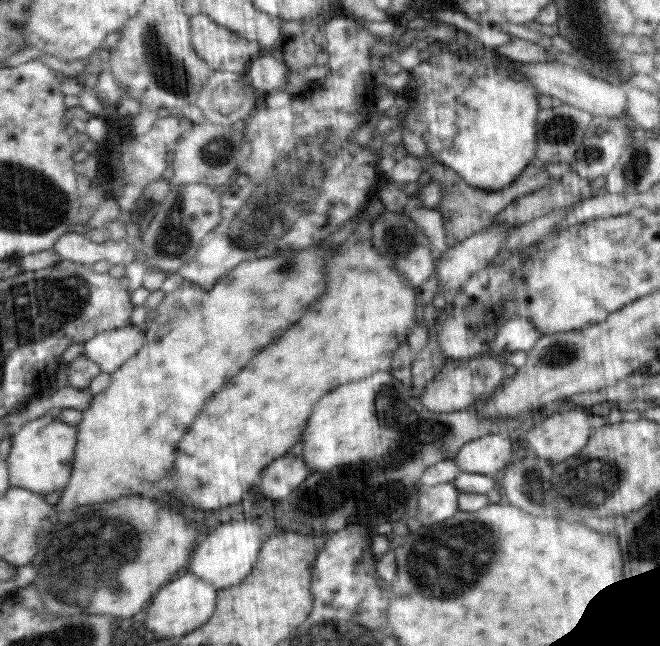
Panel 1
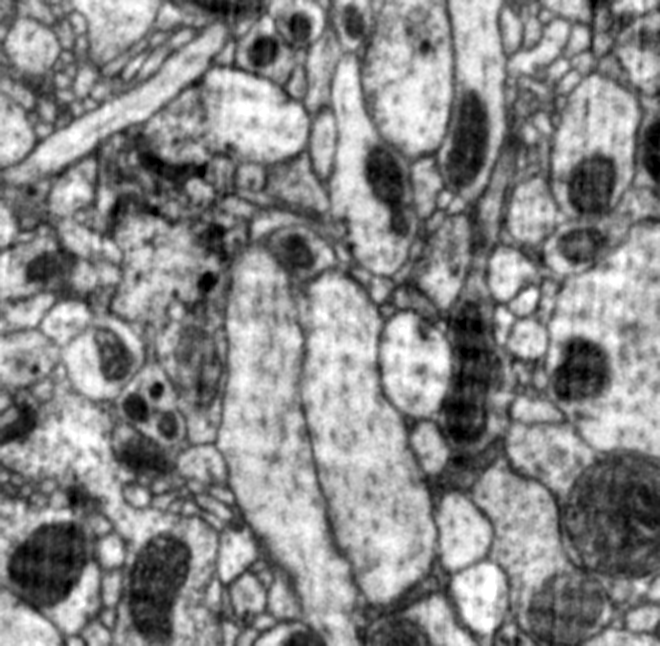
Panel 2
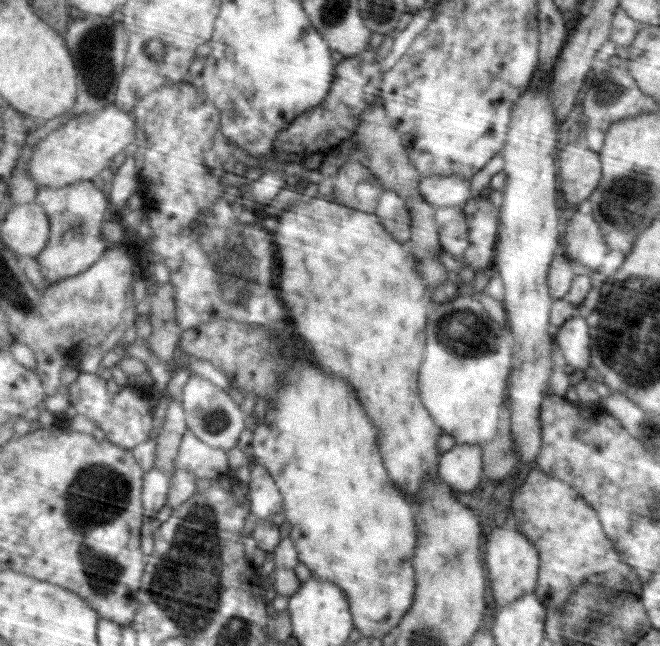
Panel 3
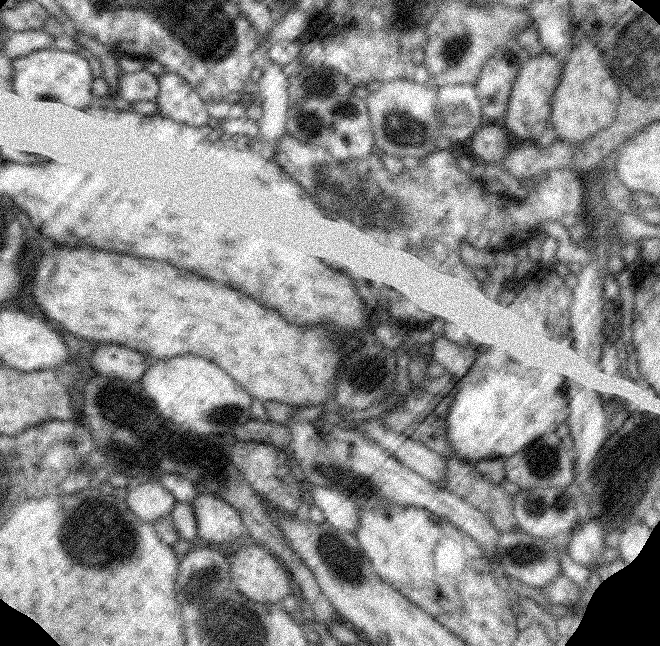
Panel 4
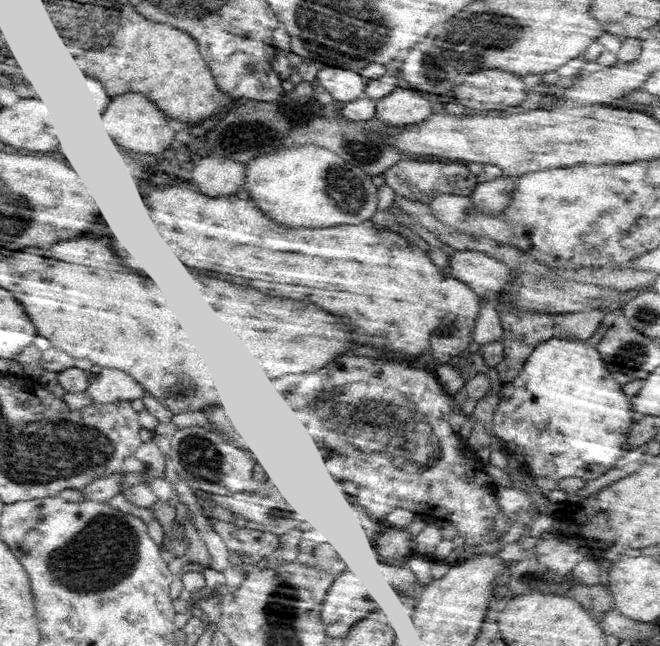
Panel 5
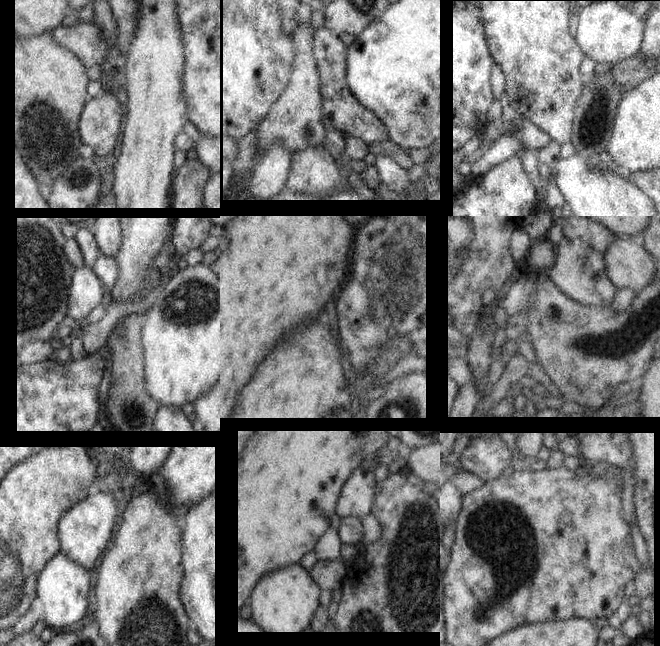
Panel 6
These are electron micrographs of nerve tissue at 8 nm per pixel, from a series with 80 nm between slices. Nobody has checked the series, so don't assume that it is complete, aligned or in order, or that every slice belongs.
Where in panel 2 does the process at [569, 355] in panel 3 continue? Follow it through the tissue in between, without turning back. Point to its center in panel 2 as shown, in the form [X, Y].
[528, 343]

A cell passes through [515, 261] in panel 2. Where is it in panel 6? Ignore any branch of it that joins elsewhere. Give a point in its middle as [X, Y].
[106, 232]

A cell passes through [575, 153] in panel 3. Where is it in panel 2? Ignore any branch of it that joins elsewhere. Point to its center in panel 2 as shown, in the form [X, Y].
[531, 219]

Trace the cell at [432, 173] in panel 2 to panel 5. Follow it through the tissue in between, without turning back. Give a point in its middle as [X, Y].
[492, 195]

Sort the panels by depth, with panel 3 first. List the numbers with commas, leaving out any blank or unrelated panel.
3, 6, 5, 1, 4, 2

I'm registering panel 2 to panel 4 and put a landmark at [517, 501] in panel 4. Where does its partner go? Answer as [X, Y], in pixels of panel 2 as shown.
[306, 48]

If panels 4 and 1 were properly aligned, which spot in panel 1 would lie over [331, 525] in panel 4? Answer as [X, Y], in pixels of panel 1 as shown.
[534, 349]

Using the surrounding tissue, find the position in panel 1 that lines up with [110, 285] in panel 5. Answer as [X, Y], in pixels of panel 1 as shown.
[163, 436]

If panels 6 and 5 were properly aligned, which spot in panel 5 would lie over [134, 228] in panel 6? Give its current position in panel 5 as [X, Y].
[403, 130]

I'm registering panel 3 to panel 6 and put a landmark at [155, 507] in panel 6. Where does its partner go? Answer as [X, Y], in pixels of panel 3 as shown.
[444, 515]

